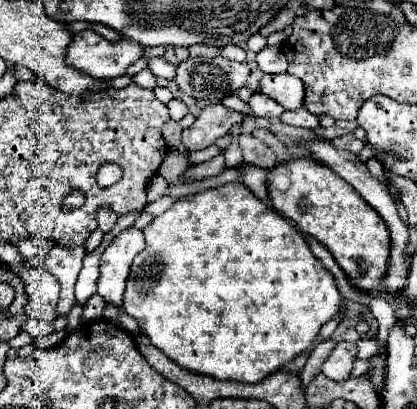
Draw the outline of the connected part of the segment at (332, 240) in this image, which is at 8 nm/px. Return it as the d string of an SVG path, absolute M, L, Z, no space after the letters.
M301 157L275 165L267 173L267 187L273 207L283 217L293 219L301 233L323 243L355 287L369 293L379 289L389 261L391 237L387 237L387 225L383 225L379 213L375 213L359 193L355 193L353 185L315 159Z

